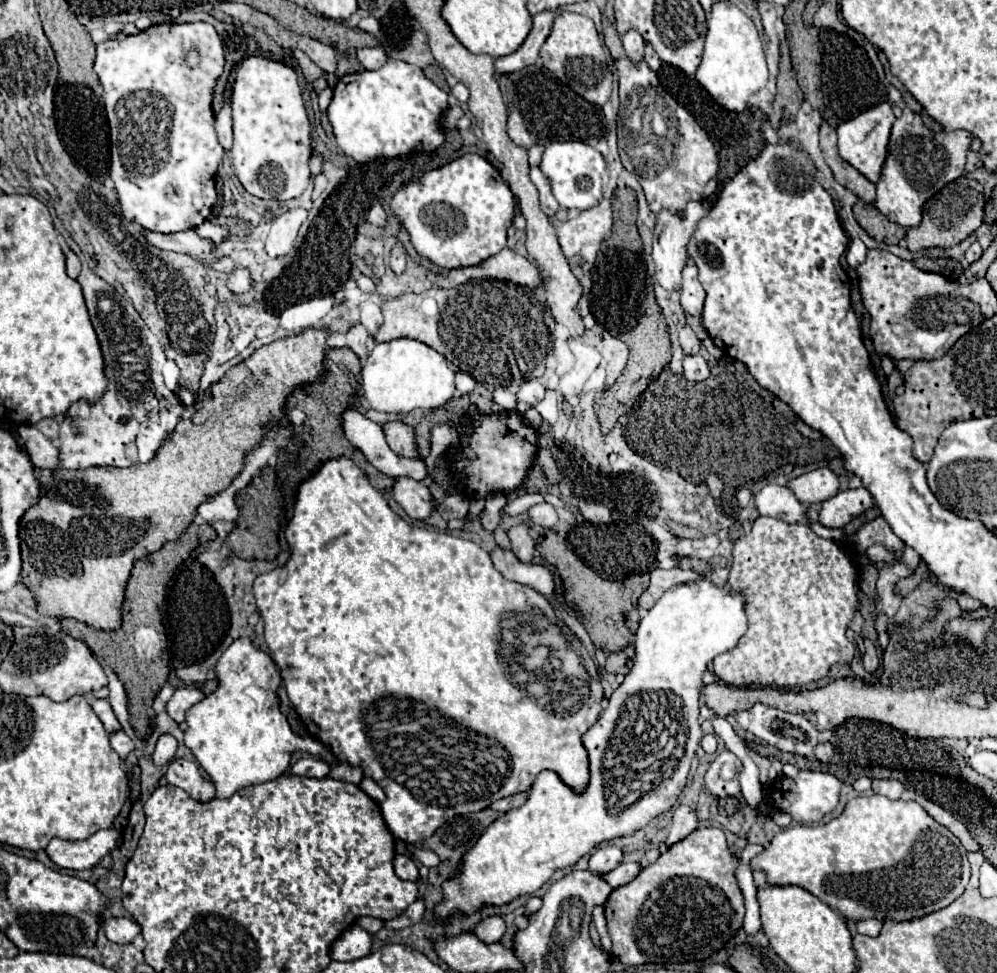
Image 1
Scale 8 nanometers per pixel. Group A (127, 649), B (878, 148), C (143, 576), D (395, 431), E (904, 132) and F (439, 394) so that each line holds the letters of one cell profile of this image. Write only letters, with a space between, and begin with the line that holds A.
A C
B
D
E
F

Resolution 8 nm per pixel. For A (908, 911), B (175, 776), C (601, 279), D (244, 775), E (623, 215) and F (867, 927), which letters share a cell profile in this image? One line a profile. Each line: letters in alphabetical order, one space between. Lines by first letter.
A
B
C E
D
F

